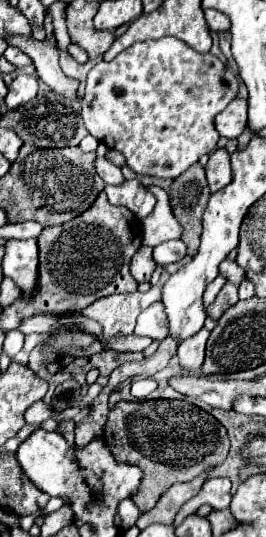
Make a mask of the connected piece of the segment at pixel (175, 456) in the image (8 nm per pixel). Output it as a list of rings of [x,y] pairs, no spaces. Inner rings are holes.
[[[122,400],[108,412],[102,440],[104,438],[116,462],[138,466],[144,472],[140,486],[132,496],[132,502],[140,512],[154,508],[158,498],[172,484],[190,482],[206,468],[222,464],[230,448],[226,428],[206,410],[182,400]]]

